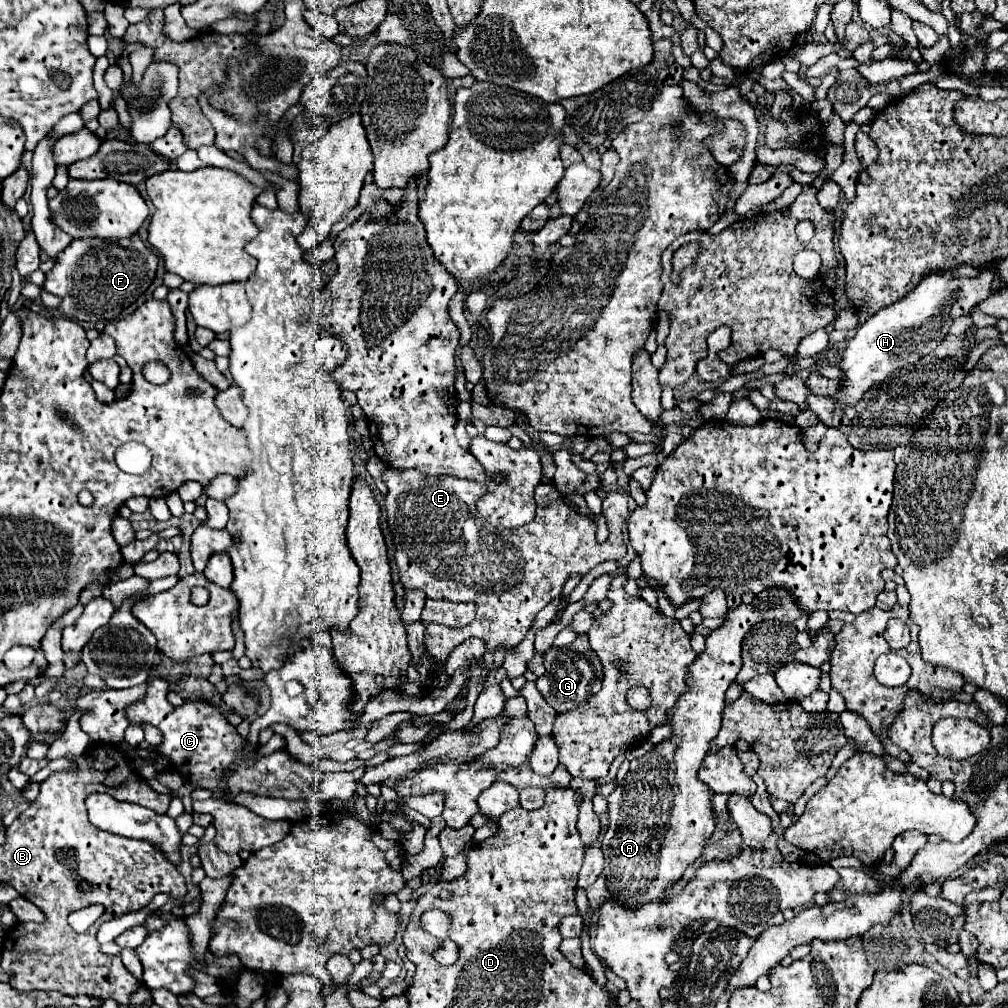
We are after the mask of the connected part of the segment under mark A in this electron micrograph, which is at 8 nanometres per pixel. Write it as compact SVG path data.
M769 588L755 596L753 604L741 604L733 610L729 610L727 620L721 628L713 630L711 636L707 636L707 648L699 656L693 666L689 666L689 686L691 690L681 696L681 700L671 708L671 728L673 738L665 740L655 746L655 750L647 752L645 756L631 762L631 768L627 776L617 784L615 792L607 796L609 812L611 812L611 824L603 838L603 854L605 854L605 878L609 890L627 890L631 892L625 896L625 904L629 906L641 906L643 902L649 902L661 892L665 892L671 884L679 882L685 870L703 854L703 842L711 836L715 830L715 816L711 806L711 790L705 782L697 778L697 770L703 762L703 758L709 752L709 742L717 736L721 728L723 708L725 708L725 692L735 682L735 676L741 670L741 640L749 632L749 628L755 622L763 622L769 618L781 620L781 622L795 622L801 616L801 608L793 606L793 598L789 598L789 592L779 588Z

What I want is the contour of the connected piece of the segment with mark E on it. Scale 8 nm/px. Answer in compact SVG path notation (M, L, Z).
M387 468L383 472L383 482L389 492L385 496L387 524L395 542L395 564L399 568L399 582L405 590L421 590L431 600L453 600L453 602L475 602L477 616L475 622L464 628L449 630L442 624L429 623L425 626L425 650L429 656L445 662L451 650L463 644L467 638L481 638L485 642L487 652L507 650L517 646L527 630L531 628L535 614L543 610L551 600L559 598L563 592L563 584L569 576L579 574L585 576L591 568L605 560L621 560L625 556L625 544L621 536L621 528L629 518L627 496L619 492L611 492L603 500L603 514L609 526L609 538L603 544L597 544L595 532L597 524L589 518L577 514L557 488L551 482L541 482L535 488L537 514L535 518L517 528L517 530L497 530L489 526L475 508L475 500L485 494L485 488L475 480L453 478L453 476L427 476L417 470L397 470Z

